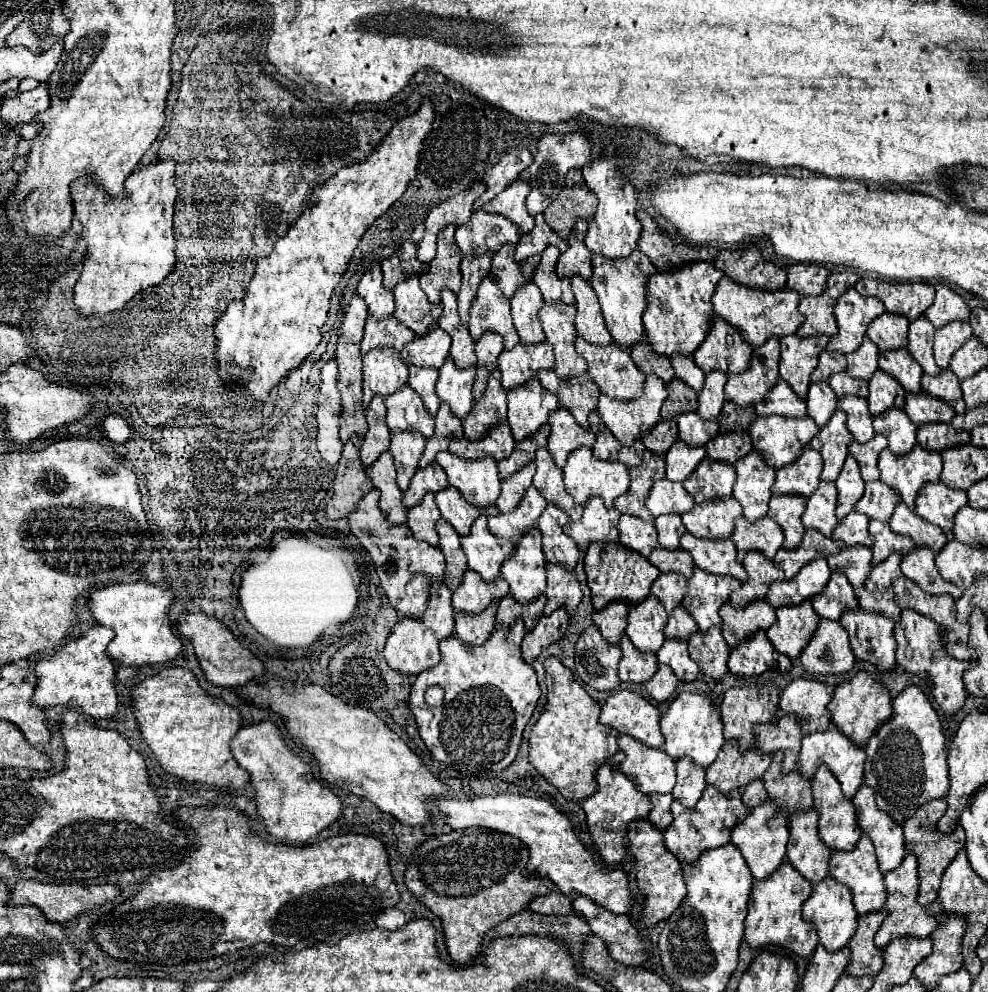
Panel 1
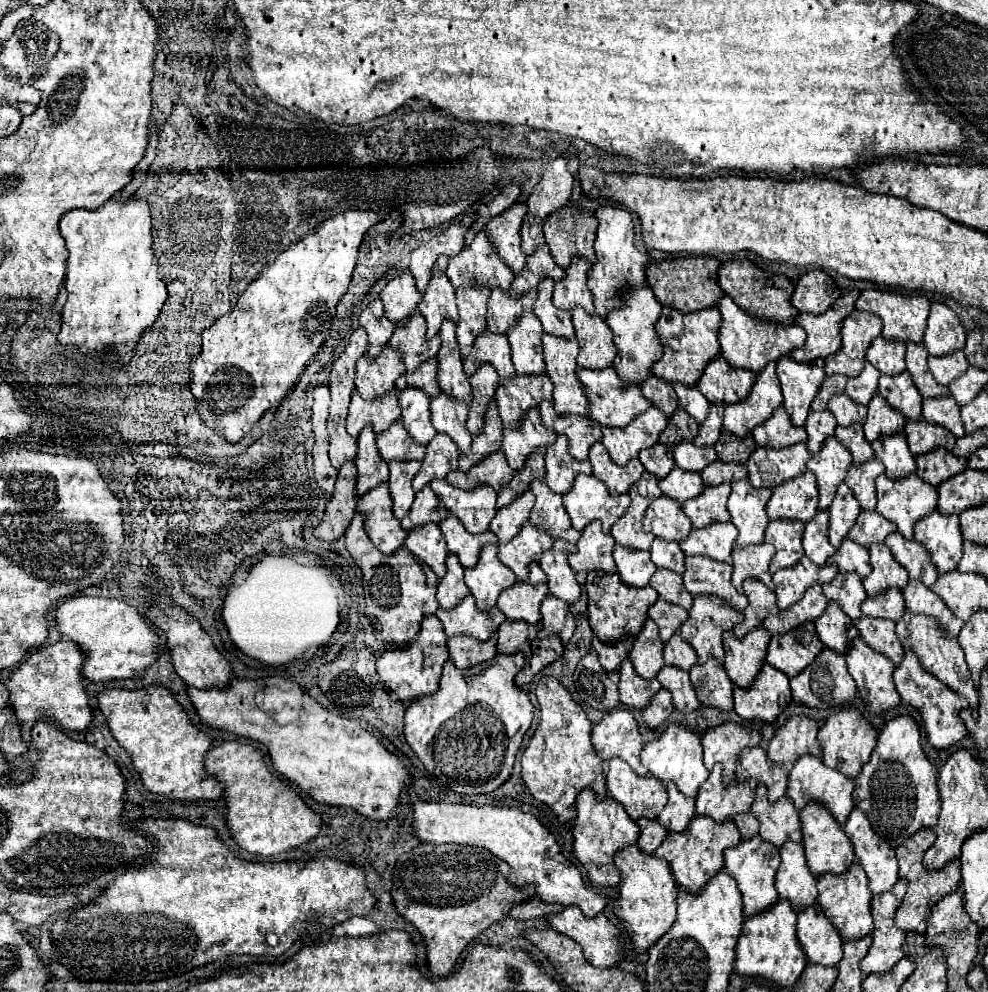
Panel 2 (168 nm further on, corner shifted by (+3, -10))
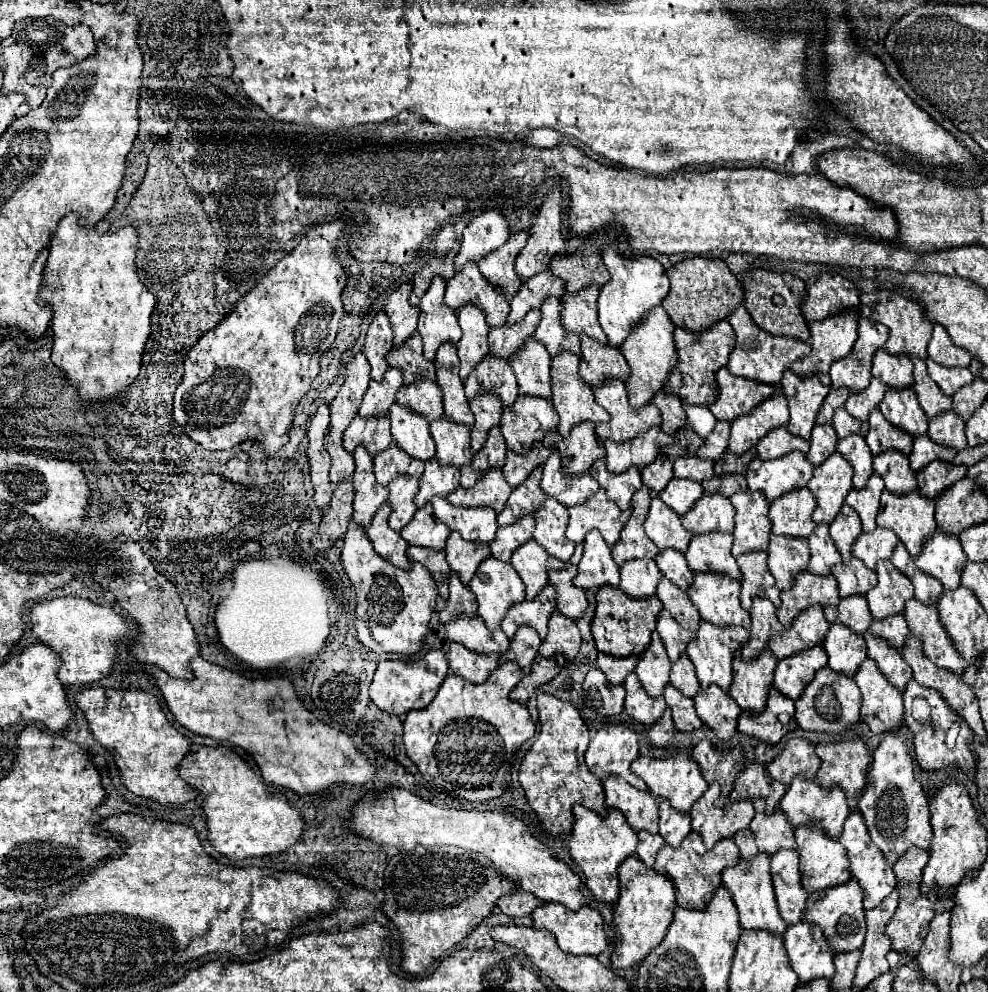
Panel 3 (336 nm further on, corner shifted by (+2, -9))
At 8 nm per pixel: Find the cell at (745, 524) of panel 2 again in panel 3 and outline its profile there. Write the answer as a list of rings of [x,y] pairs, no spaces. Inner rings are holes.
[[[741,491],[731,495],[731,503],[737,511],[733,531],[733,555],[739,557],[751,551],[767,551],[771,533],[767,499],[763,499],[763,495],[759,495],[757,491]]]

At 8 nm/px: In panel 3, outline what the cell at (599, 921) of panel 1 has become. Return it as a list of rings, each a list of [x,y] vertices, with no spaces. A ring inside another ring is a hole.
[[[545,903],[531,913],[531,919],[533,919],[533,929],[551,931],[563,951],[569,951],[575,955],[599,955],[607,947],[603,917],[599,915],[597,909],[581,907],[579,911],[567,911],[567,907],[563,907],[561,903]]]

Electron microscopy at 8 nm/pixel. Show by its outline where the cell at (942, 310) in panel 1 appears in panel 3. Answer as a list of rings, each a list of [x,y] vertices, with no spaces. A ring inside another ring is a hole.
[[[941,325],[933,327],[933,337],[929,341],[927,351],[929,351],[929,359],[945,367],[969,367],[971,363],[969,351],[953,345],[951,337],[947,335],[945,327]]]

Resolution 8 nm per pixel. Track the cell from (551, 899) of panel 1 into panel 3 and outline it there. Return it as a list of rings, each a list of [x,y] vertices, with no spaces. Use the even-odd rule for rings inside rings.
[[[511,893],[511,895],[503,895],[501,899],[497,899],[497,907],[509,915],[509,917],[525,917],[529,913],[533,913],[535,907],[539,907],[541,901],[537,901],[531,893]]]

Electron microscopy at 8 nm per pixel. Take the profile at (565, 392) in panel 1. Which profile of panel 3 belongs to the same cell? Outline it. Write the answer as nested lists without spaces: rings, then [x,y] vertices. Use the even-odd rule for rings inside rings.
[[[579,423],[565,439],[559,433],[545,435],[545,447],[559,451],[563,461],[563,475],[583,475],[597,459],[605,459],[605,447],[595,435],[593,423]]]

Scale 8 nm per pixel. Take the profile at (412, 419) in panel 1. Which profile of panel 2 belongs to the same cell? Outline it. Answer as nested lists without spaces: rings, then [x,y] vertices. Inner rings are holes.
[[[398,418],[390,428],[386,428],[382,434],[376,436],[376,444],[380,450],[380,456],[390,460],[422,460],[426,454],[426,446],[418,444],[406,428],[402,428],[402,418]]]

